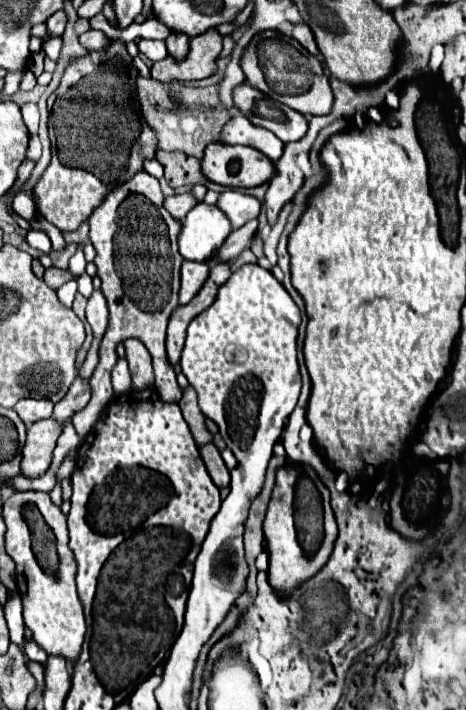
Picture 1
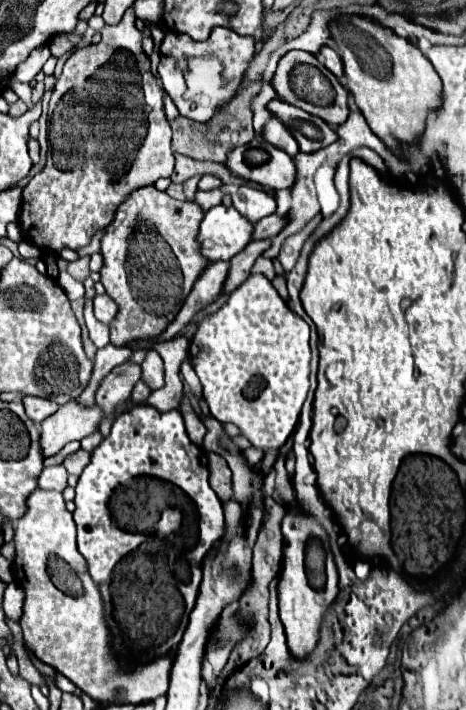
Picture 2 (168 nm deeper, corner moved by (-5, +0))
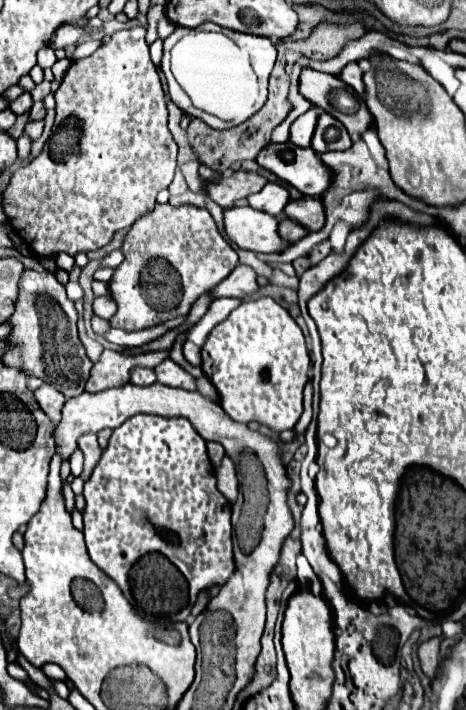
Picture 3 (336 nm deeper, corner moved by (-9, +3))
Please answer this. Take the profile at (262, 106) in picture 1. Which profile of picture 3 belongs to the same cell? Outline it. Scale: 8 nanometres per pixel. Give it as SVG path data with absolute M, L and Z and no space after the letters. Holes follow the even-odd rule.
M320 112L314 128L314 136L312 136L312 150L316 154L322 154L328 150L348 150L350 146L352 146L352 140L346 128L330 114Z

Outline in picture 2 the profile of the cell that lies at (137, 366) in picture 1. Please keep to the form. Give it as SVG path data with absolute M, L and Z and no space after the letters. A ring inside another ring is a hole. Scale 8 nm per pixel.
M154 349L148 351L142 363L142 381L150 389L160 389L164 385L164 363L162 363L162 357Z

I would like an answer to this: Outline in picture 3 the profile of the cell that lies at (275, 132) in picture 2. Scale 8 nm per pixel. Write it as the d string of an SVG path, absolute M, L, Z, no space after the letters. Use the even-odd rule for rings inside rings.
M312 106L310 110L306 110L302 116L298 116L292 126L290 126L290 142L300 146L300 148L308 148L310 140L312 140L312 128L316 126L316 116L318 116L320 108Z

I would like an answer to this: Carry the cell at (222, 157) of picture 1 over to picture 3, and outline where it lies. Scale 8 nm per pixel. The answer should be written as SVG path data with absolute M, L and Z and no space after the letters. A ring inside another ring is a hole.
M290 142L264 146L256 162L308 196L320 196L328 188L328 168L320 164L320 158L312 148L296 148Z

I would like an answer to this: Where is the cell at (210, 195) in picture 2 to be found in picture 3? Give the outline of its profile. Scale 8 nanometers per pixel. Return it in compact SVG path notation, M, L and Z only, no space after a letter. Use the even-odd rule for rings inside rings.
M228 170L218 182L208 182L206 192L208 196L220 204L234 204L238 198L246 198L252 192L258 192L266 184L266 178L256 172L244 172L244 170Z

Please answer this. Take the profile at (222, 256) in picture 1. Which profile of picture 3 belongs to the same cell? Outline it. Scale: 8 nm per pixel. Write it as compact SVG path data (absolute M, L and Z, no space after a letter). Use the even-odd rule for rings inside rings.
M304 196L300 200L290 200L286 208L282 210L282 216L296 220L308 232L320 230L324 226L324 208L320 208L320 198L318 196Z

